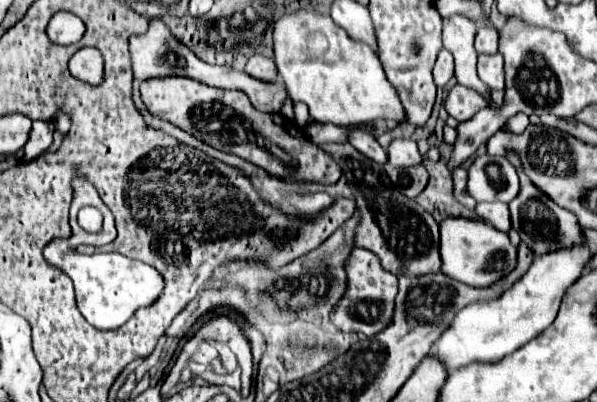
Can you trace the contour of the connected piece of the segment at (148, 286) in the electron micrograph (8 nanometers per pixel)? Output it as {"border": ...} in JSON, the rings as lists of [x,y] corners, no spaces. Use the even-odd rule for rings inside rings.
{"border":[[[80,178],[74,180],[74,202],[72,202],[69,211],[69,223],[74,234],[70,238],[56,238],[56,240],[49,242],[43,250],[43,256],[49,264],[59,268],[62,272],[66,272],[72,278],[74,288],[76,288],[78,310],[82,312],[82,316],[98,330],[114,330],[114,328],[120,328],[126,320],[130,320],[132,314],[138,308],[150,306],[152,302],[158,300],[158,296],[164,290],[164,278],[152,266],[130,259],[117,252],[93,255],[76,252],[75,247],[79,244],[100,245],[100,243],[109,243],[110,240],[116,238],[114,216],[104,206],[98,192],[94,192],[94,190],[96,188],[90,186],[88,182],[84,182]],[[84,206],[94,206],[102,212],[104,228],[100,232],[90,234],[90,232],[86,232],[84,228],[78,226],[76,216],[78,216],[78,210],[84,208]]]}

